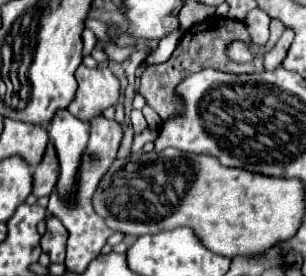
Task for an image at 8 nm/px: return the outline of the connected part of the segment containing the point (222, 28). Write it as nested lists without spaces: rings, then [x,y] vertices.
[[[213,16],[201,24],[195,24],[193,28],[189,28],[181,42],[177,44],[175,52],[171,54],[171,58],[163,64],[147,64],[143,68],[141,74],[141,86],[139,86],[139,94],[147,100],[147,106],[151,106],[163,120],[167,120],[173,112],[175,112],[175,88],[179,84],[179,80],[183,80],[185,76],[189,76],[191,72],[197,72],[201,68],[215,68],[221,72],[231,72],[231,74],[251,74],[251,72],[261,72],[263,64],[261,60],[253,60],[249,64],[233,64],[227,60],[225,56],[225,46],[231,40],[243,40],[249,42],[249,32],[247,26],[239,20],[231,20],[231,18],[219,18]]]

